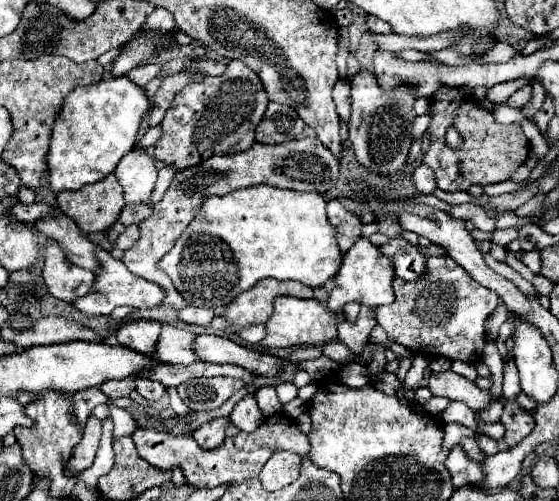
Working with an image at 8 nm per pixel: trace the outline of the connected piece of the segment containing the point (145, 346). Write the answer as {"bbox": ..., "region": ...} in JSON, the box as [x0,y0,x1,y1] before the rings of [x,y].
{"bbox":[116,321,160,355],"region":[[[128,321],[118,329],[116,341],[124,347],[132,347],[132,351],[140,351],[142,355],[152,355],[152,351],[156,351],[160,327],[158,321]]]}

